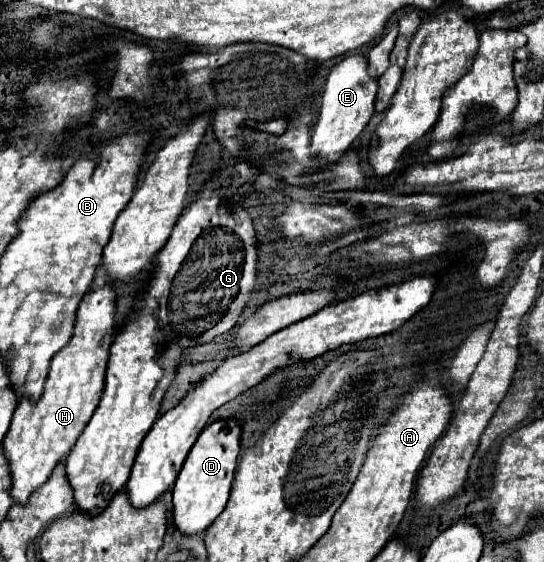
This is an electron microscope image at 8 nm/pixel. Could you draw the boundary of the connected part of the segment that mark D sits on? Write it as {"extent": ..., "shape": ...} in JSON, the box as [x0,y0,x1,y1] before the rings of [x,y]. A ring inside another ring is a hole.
{"extent":[174,418,242,536],"shape":[[[224,418],[208,424],[196,444],[192,446],[182,472],[178,474],[178,480],[174,484],[174,524],[176,528],[190,536],[204,532],[216,516],[224,510],[228,496],[230,496],[230,484],[234,478],[238,454],[240,454],[240,436],[242,436],[242,422],[234,418]]]}

